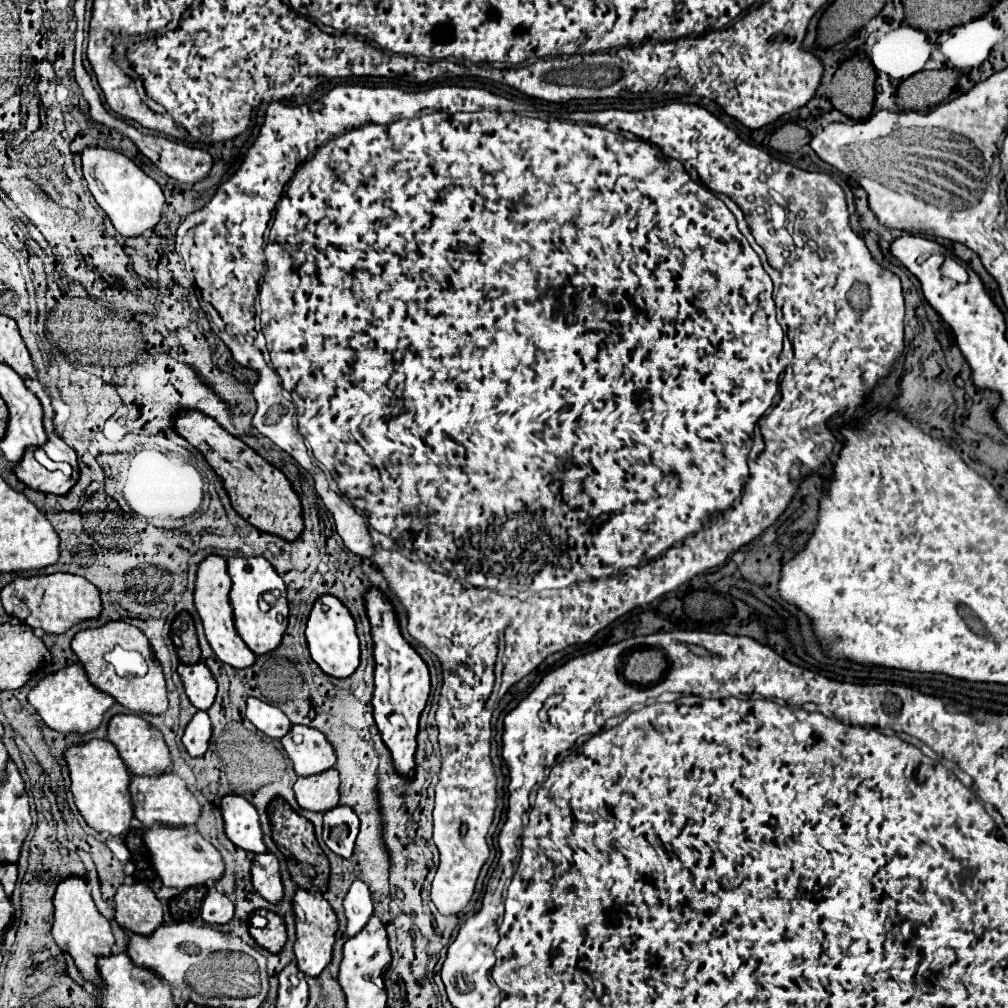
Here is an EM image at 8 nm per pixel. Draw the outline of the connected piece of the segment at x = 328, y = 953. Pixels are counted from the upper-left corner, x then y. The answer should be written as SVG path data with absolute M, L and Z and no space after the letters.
M296 887L294 899L292 899L292 909L294 909L294 919L296 919L296 943L294 943L294 953L296 953L296 963L298 969L304 971L306 975L320 975L324 965L332 959L332 945L334 945L334 933L338 929L338 919L328 901L322 897L320 891L306 891Z

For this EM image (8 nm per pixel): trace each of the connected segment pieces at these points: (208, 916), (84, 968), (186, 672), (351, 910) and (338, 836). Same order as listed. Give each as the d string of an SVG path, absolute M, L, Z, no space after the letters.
M212 887L208 891L208 897L204 899L200 917L212 925L228 923L234 917L234 903L224 893L220 893L216 887Z
M70 875L58 881L54 897L54 923L52 923L52 937L58 943L58 947L66 953L72 955L76 967L80 969L82 977L98 987L102 987L100 979L98 979L98 969L96 969L96 957L98 955L110 955L112 953L112 945L114 945L114 937L110 931L110 923L106 917L102 917L92 901L90 895L90 887L86 883L86 879L78 877L78 875Z
M198 661L194 665L178 665L178 675L184 683L184 691L190 699L190 703L200 709L206 711L216 695L216 681L212 677L212 673L208 671L208 667Z
M354 881L348 895L344 897L344 911L346 911L346 937L356 935L362 931L362 927L368 923L374 907L372 907L372 897L368 891L368 885L364 881Z
M338 805L332 811L324 813L324 843L340 857L350 859L354 841L358 835L358 817L350 807Z

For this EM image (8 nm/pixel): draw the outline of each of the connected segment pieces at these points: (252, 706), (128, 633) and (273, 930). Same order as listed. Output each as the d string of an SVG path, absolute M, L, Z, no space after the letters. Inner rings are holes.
M248 697L248 709L246 709L246 717L254 723L254 727L258 731L262 731L268 737L284 737L284 733L288 733L288 727L292 727L292 723L288 721L288 717L274 705L268 705L256 697Z
M108 621L108 623L102 625L102 627L82 629L82 631L78 631L78 633L74 635L74 639L72 639L72 651L76 653L78 661L82 663L82 667L84 667L84 671L86 671L90 683L92 683L94 687L98 687L100 691L112 695L122 707L126 707L126 709L130 709L130 711L134 711L134 713L150 713L150 715L160 715L160 713L166 711L168 699L166 699L166 683L164 683L162 667L160 667L160 663L156 661L156 657L154 657L154 653L152 653L152 647L150 647L150 643L148 643L148 639L146 639L146 635L144 635L140 629L128 625L126 621ZM114 645L130 647L130 649L142 653L142 655L146 657L146 661L148 661L148 667L150 667L147 674L143 677L135 676L132 678L117 675L116 671L114 671L112 667L108 667L106 661L104 661L104 653L110 651Z
M260 909L260 911L256 911L256 913L264 915L264 917L268 919L268 925L266 925L264 929L254 929L254 927L250 927L248 931L250 931L252 939L254 939L260 947L264 947L266 951L270 951L270 953L280 953L280 949L282 949L284 943L286 943L286 927L284 927L284 921L282 921L278 915L274 915L272 911L266 911L266 909Z

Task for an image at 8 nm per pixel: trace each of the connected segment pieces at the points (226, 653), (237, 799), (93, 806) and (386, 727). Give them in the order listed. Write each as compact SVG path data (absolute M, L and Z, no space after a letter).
M214 553L204 557L200 561L198 573L196 573L194 605L196 605L196 611L198 611L198 615L202 619L206 639L208 639L210 647L214 649L214 653L216 653L216 657L220 661L232 665L234 669L244 669L244 667L254 663L256 655L248 649L248 645L244 645L244 641L236 633L232 607L230 607L230 601L228 601L228 593L230 593L230 577L228 577L228 569L226 569L226 559L220 557L220 555L214 555Z
M224 795L220 803L220 811L224 817L226 837L240 849L252 853L264 853L266 845L262 841L262 829L258 821L258 813L250 801L240 795Z
M92 739L88 743L74 743L66 747L64 759L68 763L68 773L72 779L70 791L74 795L76 807L82 813L84 821L96 829L110 835L120 835L130 827L134 817L132 799L130 799L130 771L120 759L114 745L106 739Z
M370 589L366 595L366 609L372 625L374 639L374 677L376 689L372 697L374 719L382 733L382 741L392 753L396 769L402 769L402 775L412 777L414 771L414 751L416 751L416 733L418 733L418 717L426 705L430 693L430 675L426 663L420 655L410 647L410 643L400 635L398 621L388 599L378 591Z

